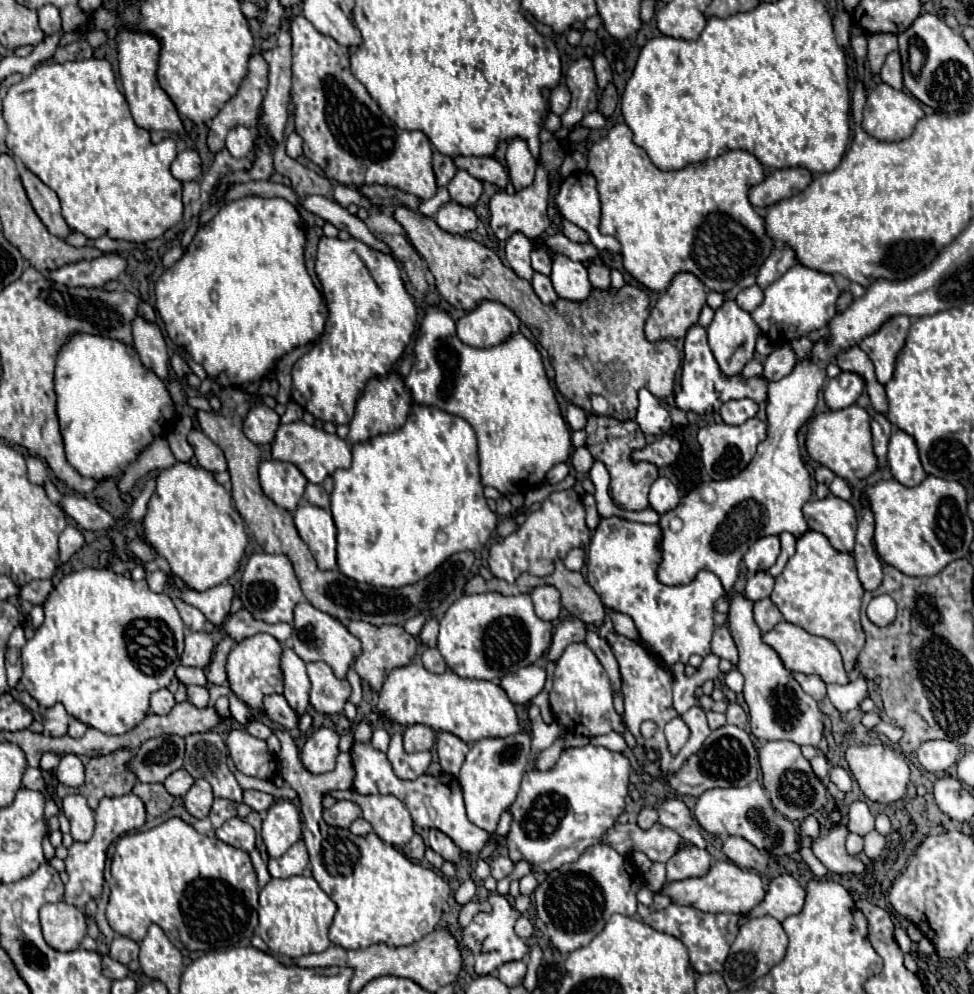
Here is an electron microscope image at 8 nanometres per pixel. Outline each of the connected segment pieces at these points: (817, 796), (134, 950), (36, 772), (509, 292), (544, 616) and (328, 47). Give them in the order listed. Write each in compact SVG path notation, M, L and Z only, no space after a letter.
M769 740L759 750L763 786L775 806L789 820L803 820L809 814L819 812L827 802L827 792L821 780L813 774L809 760L801 754L801 748L789 740Z
M115 936L113 944L111 944L111 952L109 956L121 964L129 964L131 960L137 960L139 956L139 944L133 942L131 938L125 938L125 936Z
M27 768L23 774L23 786L45 794L45 780L41 774L41 768Z
M403 206L395 210L395 218L405 228L407 238L421 258L427 260L439 294L453 308L471 312L477 304L481 304L481 300L497 300L517 314L517 318L531 330L533 338L547 350L555 370L555 384L575 406L591 414L591 398L601 394L609 400L607 416L631 420L635 418L639 388L645 386L657 398L673 394L681 356L671 342L649 342L645 338L643 326L649 316L649 296L643 290L629 284L621 290L593 290L585 304L571 308L567 304L565 322L565 314L561 310L541 304L531 284L521 280L511 268L503 266L499 256L487 246L465 236L449 234L441 230L435 220Z
M539 586L531 592L533 604L535 604L535 614L541 620L557 620L561 612L561 598L557 588L553 586Z
M295 16L291 22L293 38L293 86L291 102L295 106L295 132L303 138L303 156L317 164L329 180L339 184L359 188L363 184L383 184L393 186L403 192L415 194L427 200L435 194L435 174L431 168L431 142L423 132L401 130L391 118L387 118L377 102L367 94L365 86L355 80L349 70L349 54L331 36L325 36L305 20L305 16Z

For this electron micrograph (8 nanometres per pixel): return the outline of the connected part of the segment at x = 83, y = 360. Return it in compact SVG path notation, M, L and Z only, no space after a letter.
M73 334L69 342L59 350L55 368L55 392L57 416L65 440L67 460L73 468L77 468L81 476L87 478L103 480L119 474L121 466L129 464L145 444L168 430L164 426L174 426L176 422L173 400L165 384L141 364L139 356L131 346L101 336Z

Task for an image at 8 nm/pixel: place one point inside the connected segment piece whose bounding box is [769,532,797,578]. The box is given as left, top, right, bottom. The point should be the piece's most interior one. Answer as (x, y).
(788, 541)

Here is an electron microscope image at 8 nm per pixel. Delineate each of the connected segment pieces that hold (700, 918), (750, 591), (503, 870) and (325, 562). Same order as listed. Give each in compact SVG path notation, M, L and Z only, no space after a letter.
M639 904L639 916L651 928L681 940L685 944L685 948L689 950L691 968L699 974L709 974L709 972L721 972L723 970L729 948L731 948L731 944L733 944L733 940L739 932L735 914L707 914L707 912L697 910L697 908L679 906L679 904L671 904L663 910L651 910L651 908Z
M757 572L757 574L749 576L747 586L745 586L745 596L747 596L751 602L757 602L757 600L761 600L761 598L767 598L767 596L771 596L773 582L775 582L775 580L773 580L767 572Z
M501 854L501 856L497 856L497 858L491 860L491 876L493 876L495 880L505 878L511 870L513 870L513 862L511 862L507 856Z
M303 502L295 510L295 526L299 530L299 536L315 556L317 566L321 570L335 570L337 568L337 552L335 552L337 528L331 512L319 506L313 506L309 502Z

